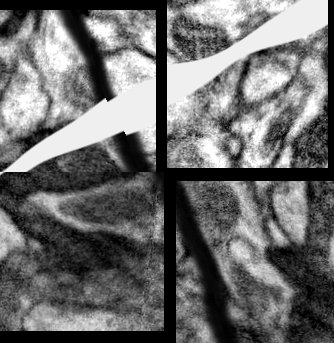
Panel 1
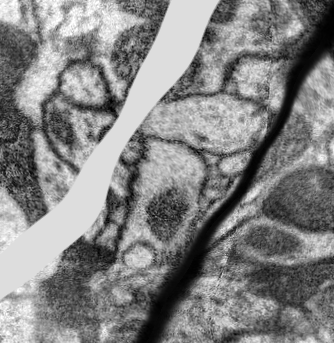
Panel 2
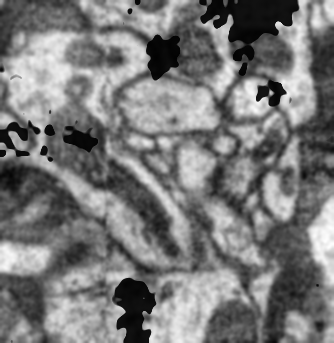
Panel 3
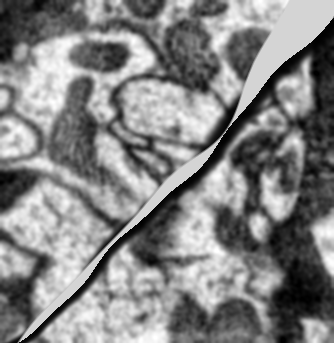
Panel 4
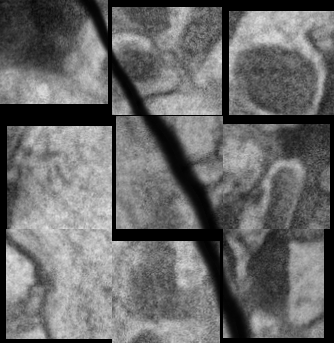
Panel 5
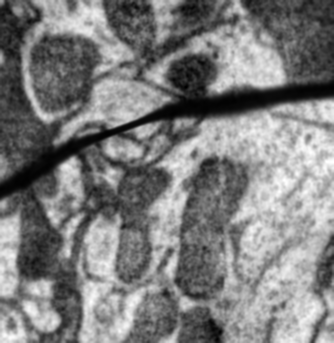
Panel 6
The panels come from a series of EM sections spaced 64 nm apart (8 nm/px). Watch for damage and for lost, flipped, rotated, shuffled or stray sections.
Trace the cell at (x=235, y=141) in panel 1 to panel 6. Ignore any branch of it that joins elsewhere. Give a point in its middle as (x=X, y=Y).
(x=120, y=149)

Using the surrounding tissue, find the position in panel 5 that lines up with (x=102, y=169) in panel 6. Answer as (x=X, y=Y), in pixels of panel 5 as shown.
(x=222, y=197)

